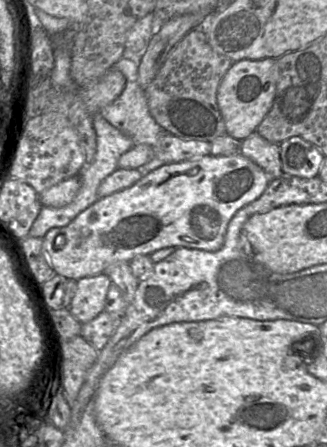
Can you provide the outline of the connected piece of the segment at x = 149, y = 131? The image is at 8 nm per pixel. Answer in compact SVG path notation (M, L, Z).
M126 49L123 58L112 66L112 70L118 70L124 75L126 80L125 87L120 96L109 105L102 108L99 114L112 126L129 136L134 142L134 145L147 144L152 147L154 152L153 158L143 167L137 169L140 172L147 174L158 169L157 166L160 164L160 158L165 158L165 152L160 145L160 137L164 130L152 117L148 107L145 90L138 83L138 67L144 52L145 51L132 52Z

